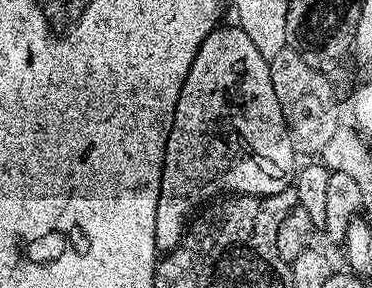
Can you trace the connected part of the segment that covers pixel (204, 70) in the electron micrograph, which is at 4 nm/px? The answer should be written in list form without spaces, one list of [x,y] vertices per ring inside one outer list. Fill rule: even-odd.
[[[225,23],[213,29],[211,35],[203,39],[187,71],[187,79],[183,79],[183,91],[179,91],[175,119],[165,144],[159,207],[155,207],[155,243],[162,254],[172,253],[191,224],[191,214],[200,210],[212,193],[262,197],[275,195],[275,191],[283,191],[294,184],[299,160],[293,154],[295,137],[291,126],[285,122],[285,114],[286,110],[275,95],[271,61],[259,53],[247,32],[236,23]]]

